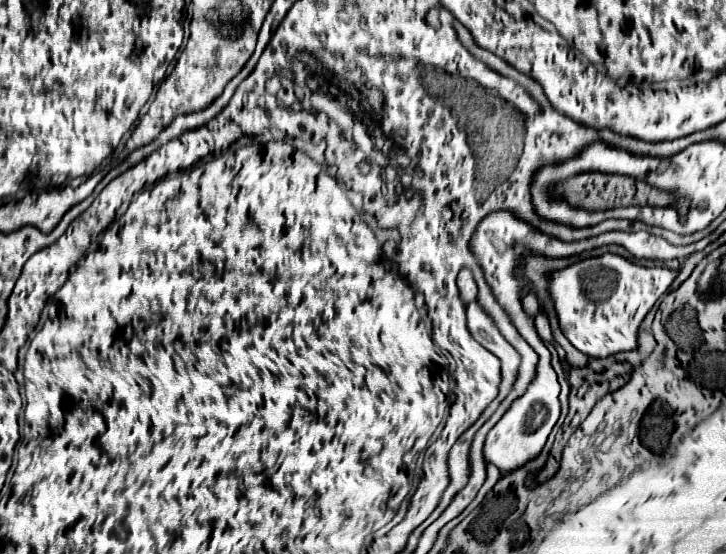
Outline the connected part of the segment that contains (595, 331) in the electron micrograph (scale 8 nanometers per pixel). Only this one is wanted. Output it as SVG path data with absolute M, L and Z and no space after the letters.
M603 254L547 272L545 280L565 338L579 352L591 358L605 358L637 346L637 330L643 318L675 276L677 272L667 268L645 268L617 254Z

